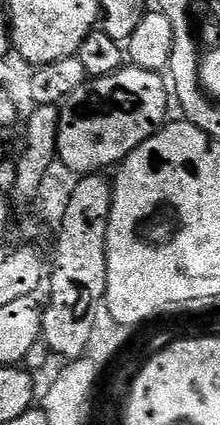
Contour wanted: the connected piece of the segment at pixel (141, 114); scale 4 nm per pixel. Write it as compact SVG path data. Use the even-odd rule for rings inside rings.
M124 65L113 74L106 75L101 87L103 95L95 99L99 106L96 115L87 115L75 123L74 102L67 101L59 107L59 136L55 153L58 162L64 163L75 177L103 173L108 170L106 167L114 168L169 119L169 83L160 72Z

